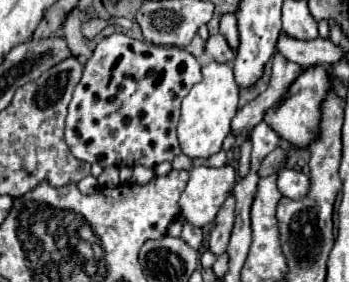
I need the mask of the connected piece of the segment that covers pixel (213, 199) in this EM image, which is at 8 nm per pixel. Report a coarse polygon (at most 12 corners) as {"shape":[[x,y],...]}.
{"shape":[[193,167],[179,215],[209,225],[233,191],[235,169]]}

